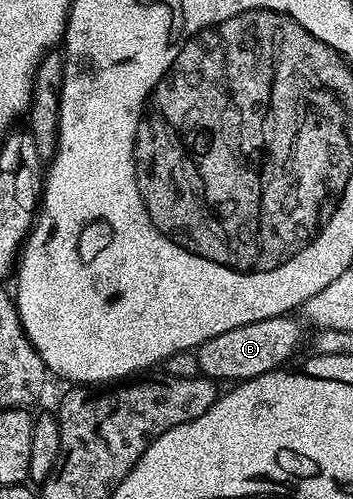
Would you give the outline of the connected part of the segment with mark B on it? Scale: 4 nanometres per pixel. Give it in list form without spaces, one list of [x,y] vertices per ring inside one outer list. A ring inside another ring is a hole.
[[[290,315],[264,319],[248,323],[244,327],[232,327],[232,331],[224,331],[224,335],[208,339],[196,350],[200,359],[201,376],[209,377],[215,383],[237,383],[252,379],[256,375],[264,375],[273,369],[283,368],[289,362],[286,360],[297,351],[298,344],[302,341],[303,322],[293,321],[294,319]]]

